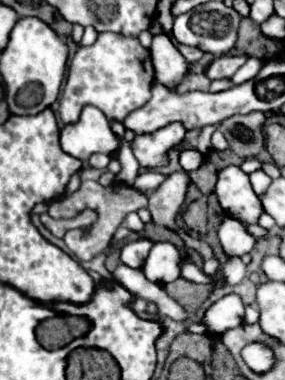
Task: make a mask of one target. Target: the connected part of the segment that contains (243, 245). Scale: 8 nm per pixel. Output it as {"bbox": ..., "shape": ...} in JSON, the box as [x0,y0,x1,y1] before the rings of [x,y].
{"bbox":[218,218,256,256],"shape":[[[226,218],[220,224],[218,238],[226,256],[244,256],[256,244],[256,238],[246,230],[246,226],[234,218]]]}

